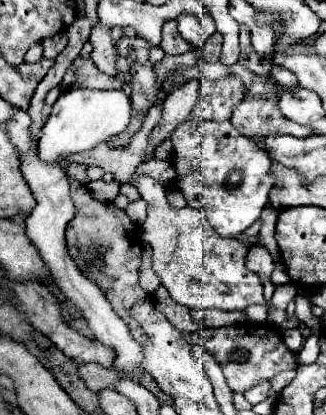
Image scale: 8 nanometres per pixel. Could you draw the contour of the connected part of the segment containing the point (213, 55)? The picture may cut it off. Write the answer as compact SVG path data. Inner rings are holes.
M215 33L209 37L209 41L203 47L203 61L219 61L219 53L221 53L221 43L223 37L221 33Z

